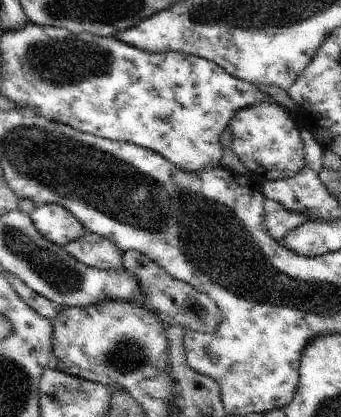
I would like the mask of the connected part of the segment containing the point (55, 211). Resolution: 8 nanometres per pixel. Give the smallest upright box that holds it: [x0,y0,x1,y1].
[29,203,87,247]

